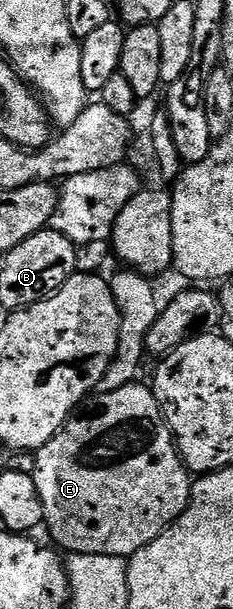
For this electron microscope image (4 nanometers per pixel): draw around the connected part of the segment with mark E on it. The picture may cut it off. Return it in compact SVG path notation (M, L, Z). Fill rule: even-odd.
M141 382L86 399L51 442L37 449L35 455L37 465L32 478L35 486L39 486L39 498L43 498L45 524L57 539L56 547L66 548L69 554L134 556L140 548L159 538L165 528L170 528L189 505L191 473L181 461L173 431L165 422L152 387L144 388Z

